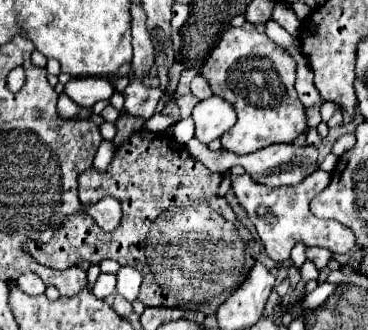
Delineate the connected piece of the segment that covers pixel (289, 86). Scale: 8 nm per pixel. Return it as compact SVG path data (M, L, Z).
M252 23L228 27L206 59L200 75L208 79L212 93L230 101L238 113L236 125L222 135L224 149L240 155L252 153L272 143L292 143L306 131L304 105L294 89L296 61L266 33L256 31Z

